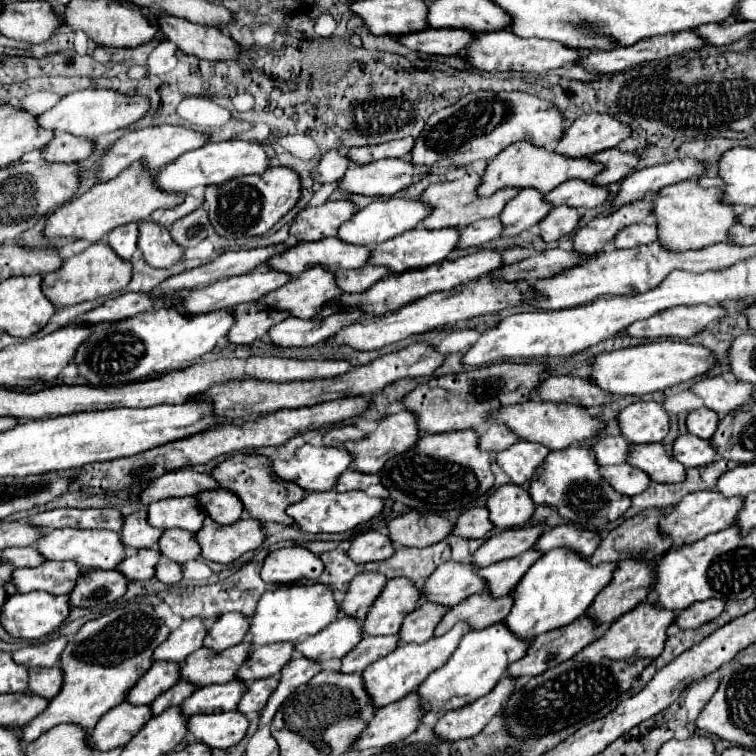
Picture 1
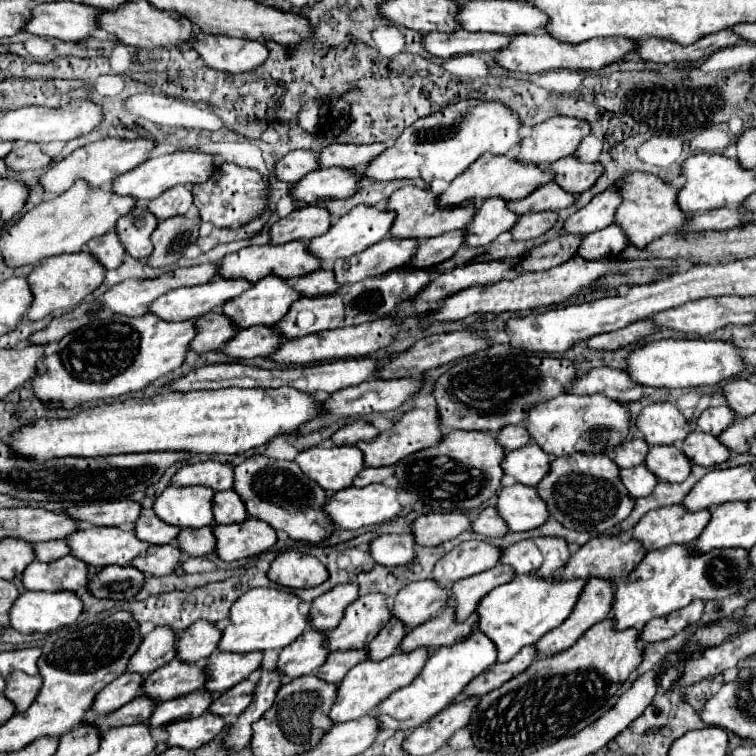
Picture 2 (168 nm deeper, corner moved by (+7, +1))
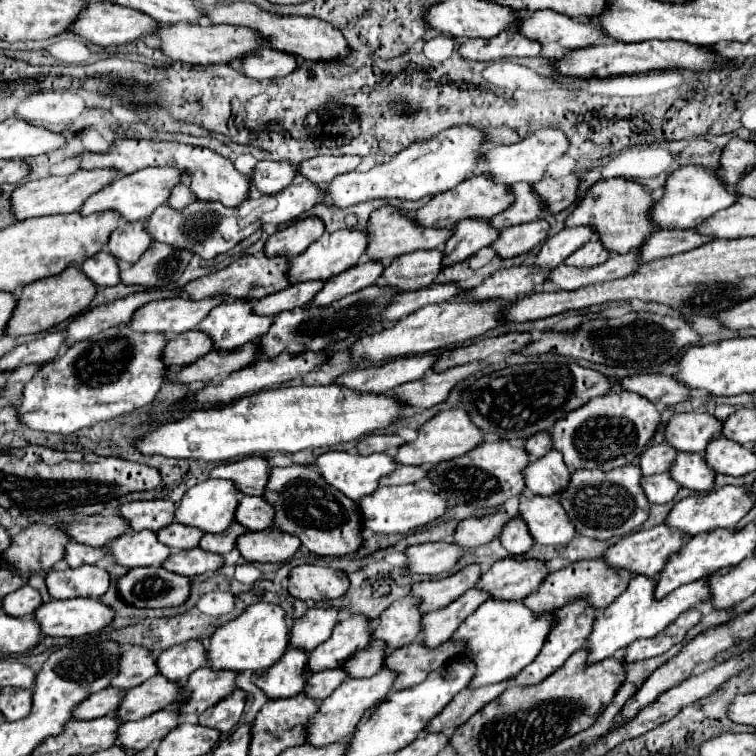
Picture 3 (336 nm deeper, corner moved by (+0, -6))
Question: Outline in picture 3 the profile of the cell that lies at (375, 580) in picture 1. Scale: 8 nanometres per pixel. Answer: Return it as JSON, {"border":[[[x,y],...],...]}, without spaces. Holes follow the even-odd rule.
{"border":[[[334,607],[308,609],[304,617],[294,621],[290,629],[290,643],[310,653],[316,645],[324,643],[330,637],[334,625],[338,623],[338,613],[340,611]]]}

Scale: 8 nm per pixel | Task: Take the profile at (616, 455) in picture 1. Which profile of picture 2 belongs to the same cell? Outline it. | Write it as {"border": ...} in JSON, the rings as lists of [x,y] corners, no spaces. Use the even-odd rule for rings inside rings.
{"border":[[[633,438],[631,442],[623,442],[615,448],[615,462],[619,468],[633,468],[645,462],[649,452],[649,444],[643,438]]]}

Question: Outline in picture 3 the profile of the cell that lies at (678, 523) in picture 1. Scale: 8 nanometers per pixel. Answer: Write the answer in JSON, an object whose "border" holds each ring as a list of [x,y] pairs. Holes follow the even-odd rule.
{"border":[[[662,523],[662,525],[656,525],[652,529],[640,529],[636,533],[622,537],[616,545],[612,545],[606,551],[604,559],[608,561],[608,565],[624,567],[634,575],[642,573],[642,575],[648,575],[648,577],[658,577],[658,573],[666,567],[668,557],[678,553],[678,549],[682,549],[682,545],[684,545],[682,533],[678,533],[676,529],[670,529],[666,523]]]}

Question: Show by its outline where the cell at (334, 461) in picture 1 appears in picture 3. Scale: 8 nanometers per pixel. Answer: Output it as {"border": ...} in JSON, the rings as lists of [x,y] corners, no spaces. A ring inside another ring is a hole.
{"border":[[[328,451],[316,459],[316,467],[324,481],[346,497],[358,501],[378,487],[378,479],[394,471],[398,465],[388,453],[358,455],[346,451]]]}

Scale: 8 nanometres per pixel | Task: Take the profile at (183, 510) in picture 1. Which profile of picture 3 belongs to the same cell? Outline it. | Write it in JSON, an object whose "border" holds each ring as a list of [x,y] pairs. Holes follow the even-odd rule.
{"border":[[[208,479],[190,487],[182,501],[176,505],[176,521],[188,527],[202,529],[204,533],[222,533],[234,521],[234,509],[238,505],[238,491],[234,489],[232,481],[226,479]]]}

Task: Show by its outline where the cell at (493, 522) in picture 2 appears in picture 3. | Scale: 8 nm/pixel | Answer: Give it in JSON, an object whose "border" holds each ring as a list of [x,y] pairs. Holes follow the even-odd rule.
{"border":[[[520,517],[510,519],[504,525],[502,535],[498,535],[498,539],[504,545],[504,549],[508,553],[512,553],[512,555],[524,555],[534,545],[534,541],[532,541],[532,537],[528,533],[528,527]]]}

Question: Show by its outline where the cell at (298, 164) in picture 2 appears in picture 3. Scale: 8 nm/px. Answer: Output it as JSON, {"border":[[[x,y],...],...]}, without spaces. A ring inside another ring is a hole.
{"border":[[[258,161],[252,177],[252,187],[262,195],[274,195],[296,183],[298,167],[290,161]]]}

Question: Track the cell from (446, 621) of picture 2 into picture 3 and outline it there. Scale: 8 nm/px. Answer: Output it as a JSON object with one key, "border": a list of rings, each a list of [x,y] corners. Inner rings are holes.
{"border":[[[414,641],[402,649],[394,649],[394,653],[390,653],[386,657],[386,667],[398,671],[398,679],[394,683],[394,691],[396,689],[406,689],[412,685],[418,685],[418,681],[424,681],[424,677],[442,667],[450,657],[464,653],[464,641],[446,641],[434,649],[422,645],[420,641]]]}

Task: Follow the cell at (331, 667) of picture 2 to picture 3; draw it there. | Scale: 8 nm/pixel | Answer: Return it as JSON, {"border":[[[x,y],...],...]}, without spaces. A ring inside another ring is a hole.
{"border":[[[336,667],[336,669],[324,669],[318,673],[312,673],[308,677],[308,683],[304,687],[306,693],[310,693],[310,697],[318,697],[318,699],[326,699],[330,693],[334,693],[334,689],[348,679],[348,673],[344,667]]]}

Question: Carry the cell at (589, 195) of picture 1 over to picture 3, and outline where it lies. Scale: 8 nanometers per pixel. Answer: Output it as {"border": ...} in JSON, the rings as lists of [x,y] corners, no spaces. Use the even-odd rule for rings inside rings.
{"border":[[[518,183],[518,185],[512,185],[510,189],[512,189],[512,195],[516,197],[516,201],[506,211],[502,211],[502,213],[498,213],[496,217],[490,219],[492,227],[504,229],[504,227],[530,223],[534,219],[544,217],[546,205],[534,193],[534,189],[532,189],[530,183]]]}

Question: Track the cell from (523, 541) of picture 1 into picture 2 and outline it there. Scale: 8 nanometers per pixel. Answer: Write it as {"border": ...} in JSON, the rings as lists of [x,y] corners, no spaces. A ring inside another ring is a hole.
{"border":[[[479,540],[461,542],[457,548],[453,548],[435,564],[431,578],[441,588],[447,588],[455,580],[469,578],[487,568],[493,568],[499,562],[499,556],[501,550],[497,550],[487,542],[479,542]]]}

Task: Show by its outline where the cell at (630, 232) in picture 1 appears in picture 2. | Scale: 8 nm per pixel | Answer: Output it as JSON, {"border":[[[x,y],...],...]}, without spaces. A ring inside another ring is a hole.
{"border":[[[611,224],[603,230],[583,236],[577,256],[581,256],[583,260],[599,260],[605,258],[607,254],[619,254],[619,250],[623,248],[627,248],[627,238],[623,238],[619,226]]]}

